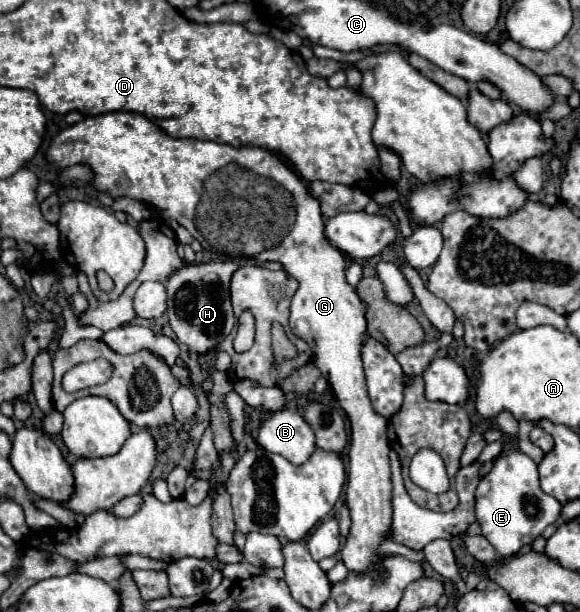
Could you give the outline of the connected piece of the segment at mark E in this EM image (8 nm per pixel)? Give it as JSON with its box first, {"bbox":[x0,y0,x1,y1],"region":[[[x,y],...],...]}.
{"bbox":[476,450,560,554],"region":[[[520,450],[496,458],[494,468],[482,478],[476,490],[476,520],[482,528],[482,536],[498,554],[516,554],[522,546],[532,544],[548,524],[558,520],[560,510],[560,502],[540,488],[534,460]]]}

